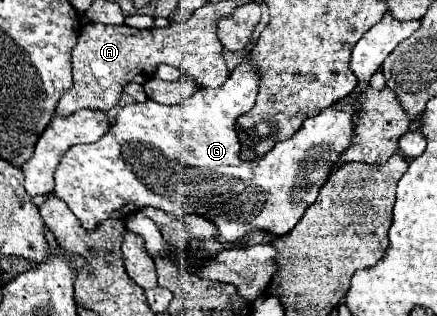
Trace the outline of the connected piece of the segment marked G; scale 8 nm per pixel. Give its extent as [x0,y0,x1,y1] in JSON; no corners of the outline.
[54,60,356,242]

